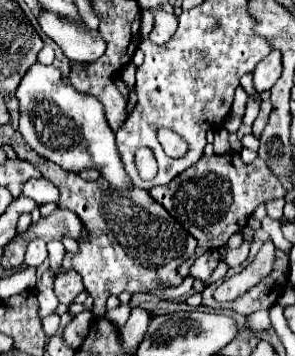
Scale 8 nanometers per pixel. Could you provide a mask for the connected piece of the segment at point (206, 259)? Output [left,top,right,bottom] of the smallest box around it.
[189,250,220,281]

